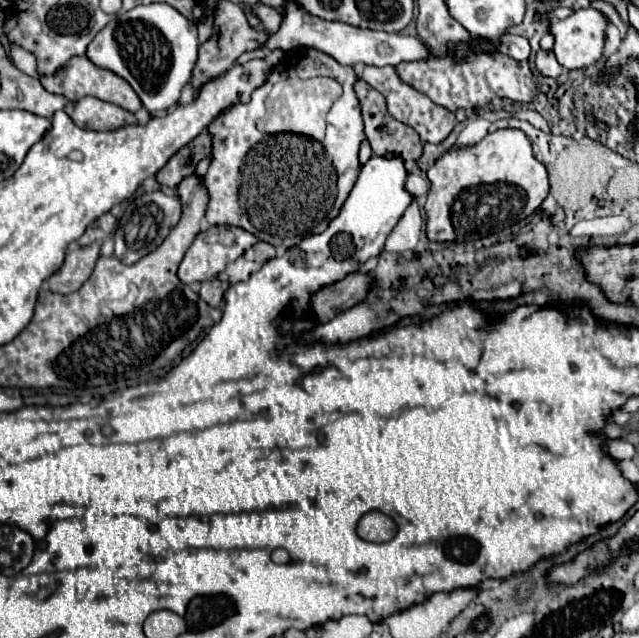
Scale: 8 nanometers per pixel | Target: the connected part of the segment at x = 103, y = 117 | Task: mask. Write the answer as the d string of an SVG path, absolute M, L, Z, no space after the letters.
M82 97L72 113L72 121L82 129L94 129L94 131L112 131L130 123L136 123L136 117L112 103L100 101L96 97Z

